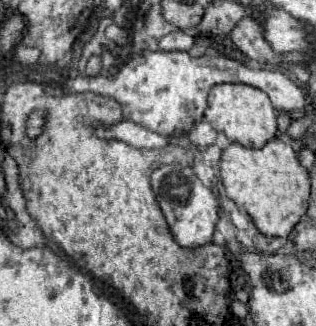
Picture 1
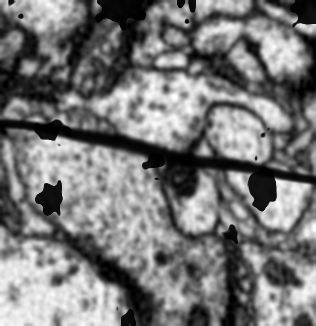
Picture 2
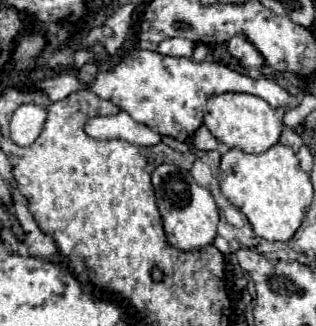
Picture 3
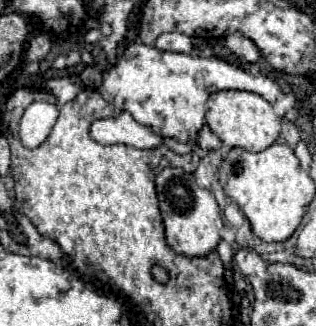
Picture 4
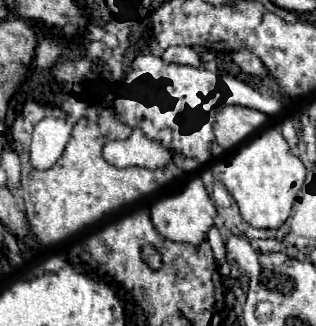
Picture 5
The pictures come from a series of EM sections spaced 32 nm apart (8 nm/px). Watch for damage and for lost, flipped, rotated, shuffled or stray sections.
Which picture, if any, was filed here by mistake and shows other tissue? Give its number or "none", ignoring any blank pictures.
none

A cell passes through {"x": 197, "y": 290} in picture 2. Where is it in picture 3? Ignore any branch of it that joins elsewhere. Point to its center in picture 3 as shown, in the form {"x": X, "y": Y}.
{"x": 97, "y": 197}

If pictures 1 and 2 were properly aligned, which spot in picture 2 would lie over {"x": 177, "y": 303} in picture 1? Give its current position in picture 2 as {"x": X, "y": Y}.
{"x": 179, "y": 286}

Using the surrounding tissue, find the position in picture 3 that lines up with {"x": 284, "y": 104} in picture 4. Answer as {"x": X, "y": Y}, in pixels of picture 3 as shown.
{"x": 285, "y": 107}

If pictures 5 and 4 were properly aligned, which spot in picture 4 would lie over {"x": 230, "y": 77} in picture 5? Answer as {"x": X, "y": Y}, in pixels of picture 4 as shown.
{"x": 222, "y": 64}

